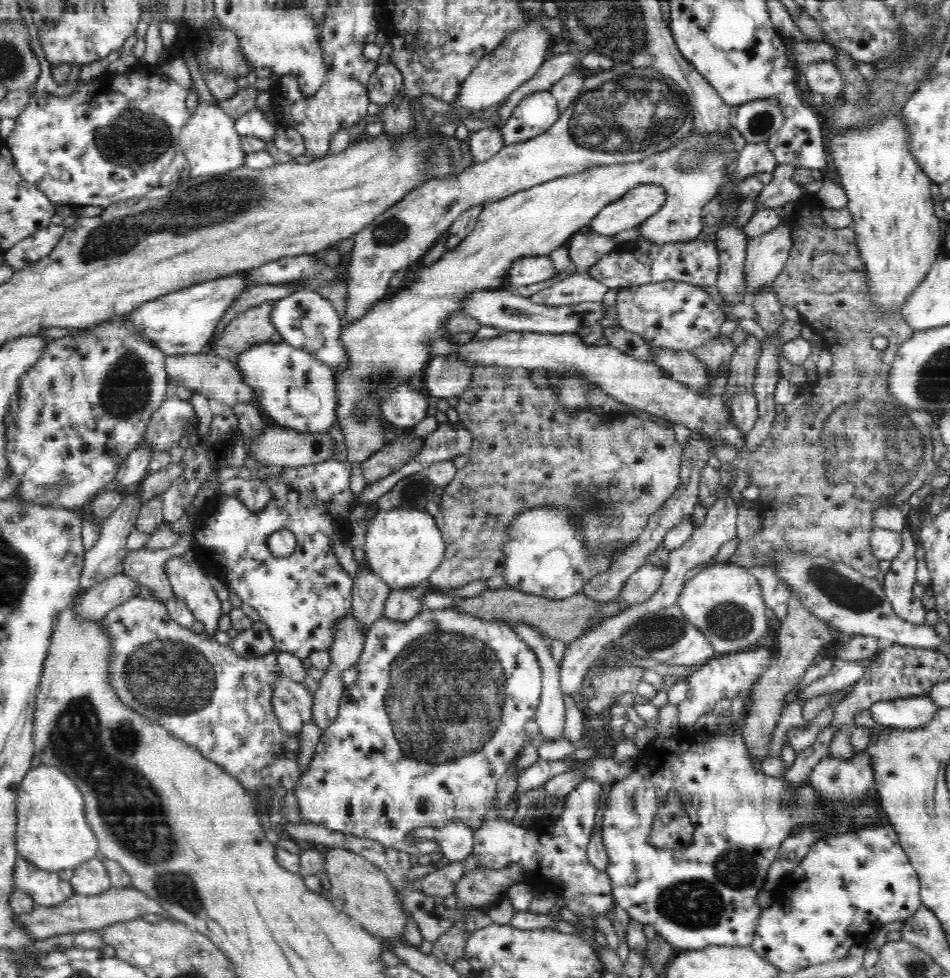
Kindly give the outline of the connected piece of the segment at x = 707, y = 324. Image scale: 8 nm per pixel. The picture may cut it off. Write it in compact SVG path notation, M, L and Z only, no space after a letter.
M680 281L623 287L617 293L616 307L622 329L642 336L652 347L680 352L692 352L714 340L720 326L726 322L722 305L718 305L703 287Z

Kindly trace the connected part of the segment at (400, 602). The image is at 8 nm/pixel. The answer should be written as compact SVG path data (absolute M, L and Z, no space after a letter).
M429 581L428 584L426 583L422 582L420 586L407 590L392 590L384 604L382 617L396 621L407 621L418 614L424 606L424 597L422 596L426 596L430 590Z

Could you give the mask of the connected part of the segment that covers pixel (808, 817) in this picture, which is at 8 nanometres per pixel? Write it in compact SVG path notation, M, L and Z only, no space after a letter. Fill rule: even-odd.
M681 727L662 742L651 741L641 752L639 765L625 779L611 785L608 803L603 814L602 841L608 853L607 874L612 880L612 895L615 904L620 906L631 920L652 924L668 945L677 952L707 949L710 946L749 946L755 937L755 930L762 917L762 908L756 904L756 894L766 880L770 862L776 858L780 844L791 836L791 831L800 829L807 823L836 820L858 823L859 820L874 820L882 823L882 818L872 796L862 801L860 808L837 816L835 812L825 814L820 810L820 801L813 792L809 781L799 787L790 787L784 777L776 778L754 769L750 751L744 743L742 734L708 734ZM670 790L676 790L683 801L684 810L695 827L694 837L687 848L659 850L648 844L652 832L652 822Z

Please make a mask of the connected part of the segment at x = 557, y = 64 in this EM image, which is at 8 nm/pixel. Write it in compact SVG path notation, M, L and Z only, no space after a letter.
M568 51L566 54L551 57L547 62L544 62L534 77L520 85L507 98L507 101L497 108L503 124L507 118L510 118L512 110L520 104L521 100L524 100L529 94L534 94L534 92L550 91L556 81L577 70L580 60L581 58L578 54Z

